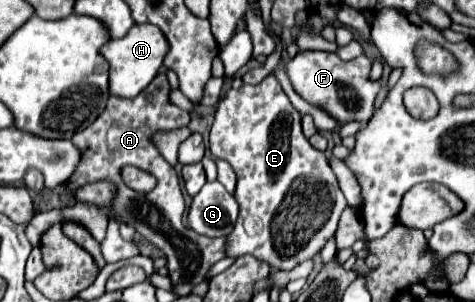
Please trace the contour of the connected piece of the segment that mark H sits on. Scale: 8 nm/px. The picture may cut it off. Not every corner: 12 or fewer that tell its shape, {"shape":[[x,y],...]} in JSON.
{"shape":[[135,25],[103,45],[111,95],[137,97],[167,53],[163,31]]}

